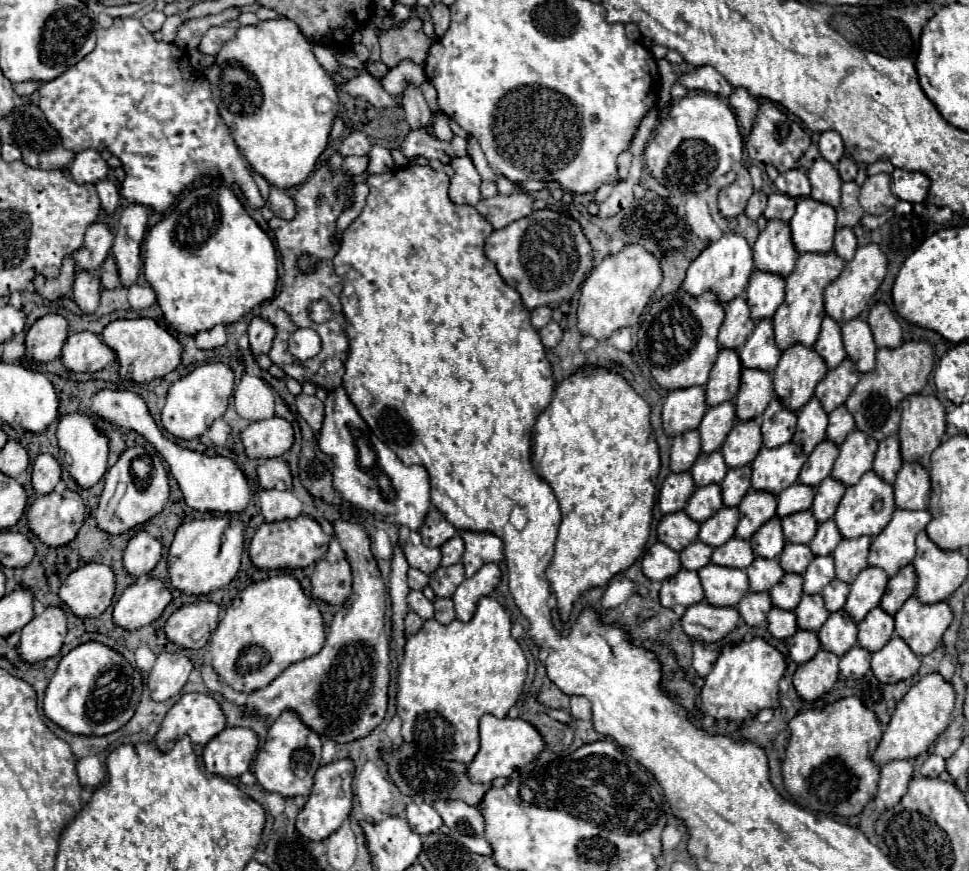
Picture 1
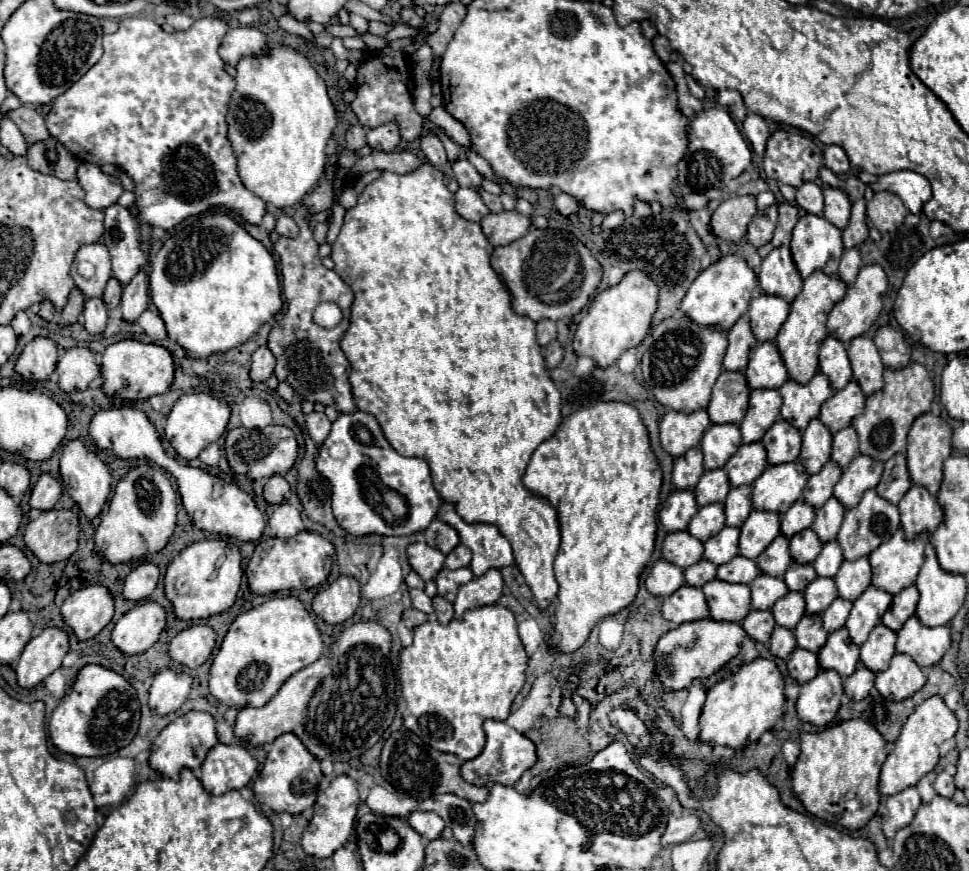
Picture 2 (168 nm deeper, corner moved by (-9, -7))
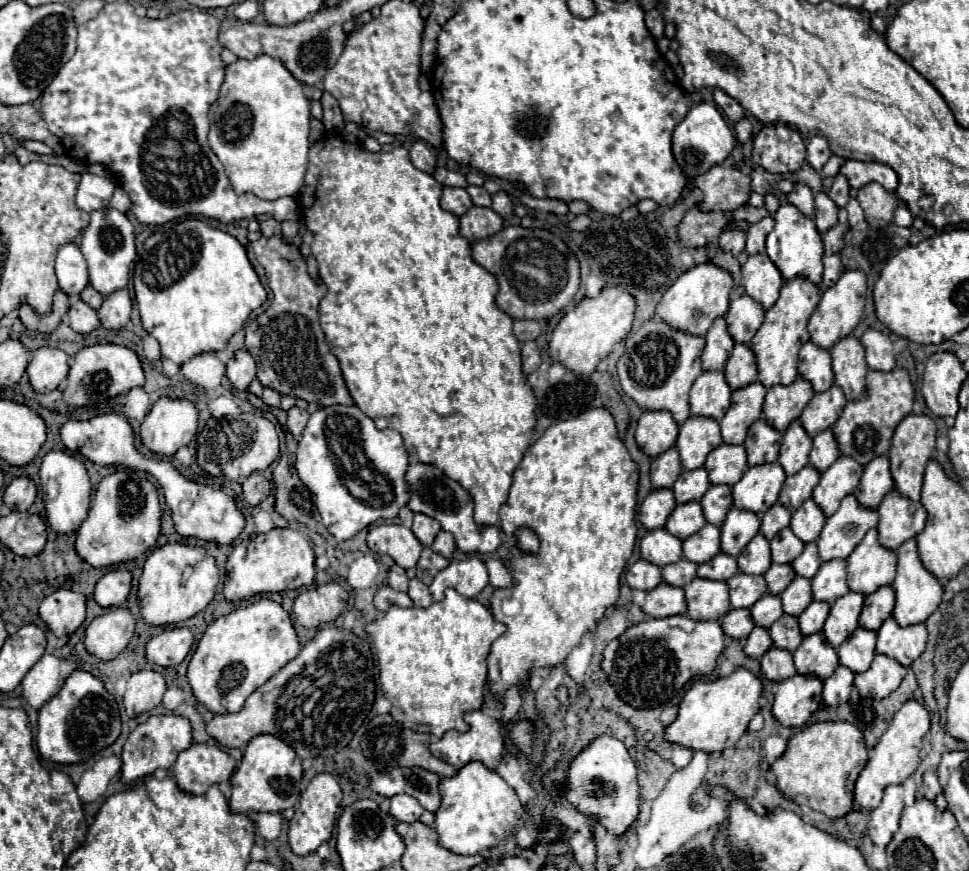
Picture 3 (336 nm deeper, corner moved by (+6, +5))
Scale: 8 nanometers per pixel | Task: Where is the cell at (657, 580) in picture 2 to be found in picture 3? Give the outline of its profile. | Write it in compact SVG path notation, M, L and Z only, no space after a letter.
M637 561L635 565L631 565L625 573L625 581L631 589L639 589L639 591L651 591L655 589L663 577L661 577L661 567L649 563L649 561Z

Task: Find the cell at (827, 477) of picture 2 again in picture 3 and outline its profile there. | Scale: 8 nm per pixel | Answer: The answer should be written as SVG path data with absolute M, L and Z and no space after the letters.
M805 467L795 475L789 475L783 483L781 495L779 495L779 503L785 505L789 511L795 511L803 505L803 501L807 501L815 489L819 481L819 471L813 467Z

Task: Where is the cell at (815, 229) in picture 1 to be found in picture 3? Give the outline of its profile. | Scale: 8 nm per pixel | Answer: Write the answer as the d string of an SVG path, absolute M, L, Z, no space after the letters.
M785 203L775 213L775 229L767 235L765 241L765 253L775 263L775 267L781 271L781 277L785 281L803 277L821 287L821 275L823 275L823 241L821 235L813 223L813 219L803 217L797 207Z

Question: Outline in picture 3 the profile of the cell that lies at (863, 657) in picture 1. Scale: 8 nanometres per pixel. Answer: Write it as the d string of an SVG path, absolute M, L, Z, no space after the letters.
M839 665L835 669L835 673L823 681L823 695L821 695L821 703L825 707L839 707L845 705L849 701L849 693L853 689L853 673L849 669L845 669L843 665Z

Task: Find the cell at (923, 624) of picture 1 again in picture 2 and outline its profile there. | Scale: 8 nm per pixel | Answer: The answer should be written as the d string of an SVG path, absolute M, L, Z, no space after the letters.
M912 615L898 631L896 651L908 653L920 667L936 665L950 649L952 635L948 625L926 627L916 615Z

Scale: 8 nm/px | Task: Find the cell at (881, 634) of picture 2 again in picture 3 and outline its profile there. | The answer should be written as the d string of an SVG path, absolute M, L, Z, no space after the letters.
M857 629L839 649L837 657L839 663L851 669L853 673L863 673L869 669L873 657L875 657L875 643L877 643L877 633L869 629Z

